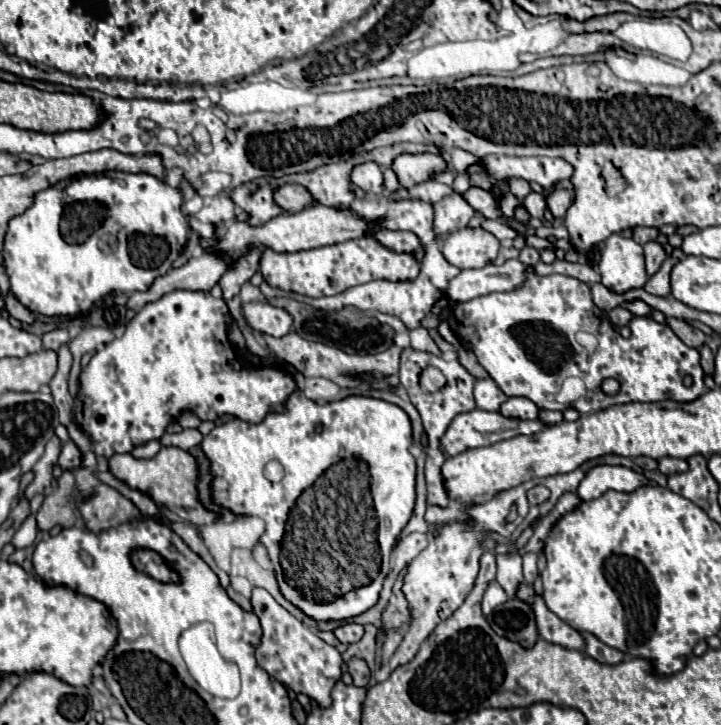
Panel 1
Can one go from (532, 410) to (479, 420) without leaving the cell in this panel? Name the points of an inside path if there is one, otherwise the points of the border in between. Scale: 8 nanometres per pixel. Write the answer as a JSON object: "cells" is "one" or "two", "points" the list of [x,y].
{"cells":"two","points":[[500,411],[504,416],[507,417],[530,420],[535,420],[536,418],[539,418]]}

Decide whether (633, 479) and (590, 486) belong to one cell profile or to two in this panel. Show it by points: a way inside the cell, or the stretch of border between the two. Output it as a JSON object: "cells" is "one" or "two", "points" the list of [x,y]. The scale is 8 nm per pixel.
{"cells":"one","points":[[621,484],[593,482]]}

